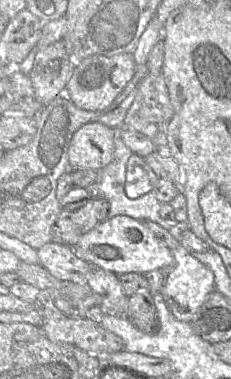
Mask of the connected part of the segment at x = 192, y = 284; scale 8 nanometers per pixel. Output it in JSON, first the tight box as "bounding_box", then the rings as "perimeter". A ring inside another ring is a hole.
{"bounding_box":[160,245,215,323],"perimeter":[[[178,245],[171,250],[173,262],[160,269],[162,271],[162,283],[160,293],[171,314],[179,321],[192,323],[207,296],[215,290],[214,274],[202,262],[196,259],[183,246]]]}

